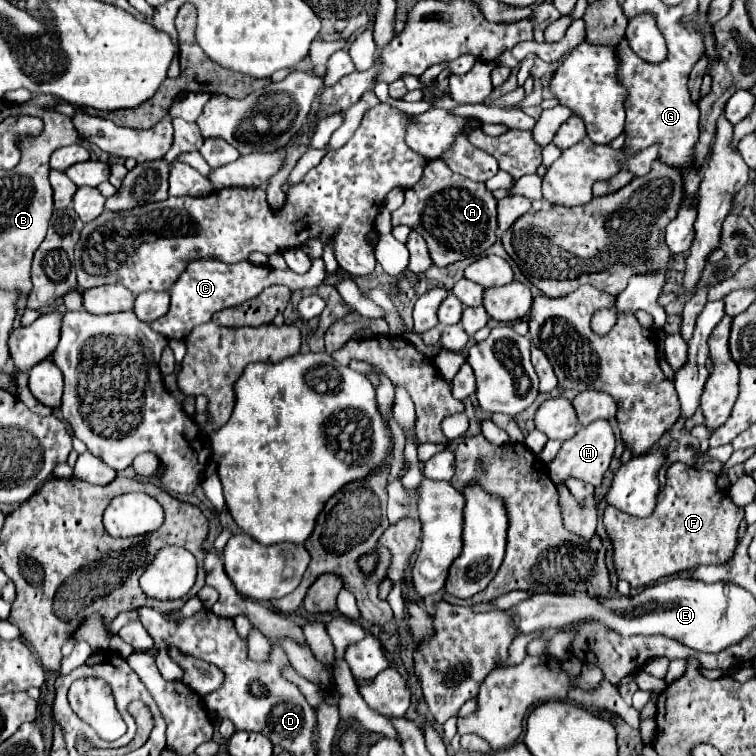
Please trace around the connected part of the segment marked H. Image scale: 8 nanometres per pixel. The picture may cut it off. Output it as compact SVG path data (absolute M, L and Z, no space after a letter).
M595 420L589 426L579 428L579 432L573 438L569 438L561 444L559 454L549 464L549 476L555 484L565 484L567 478L577 478L577 480L589 482L593 486L599 486L603 480L603 474L607 472L609 462L613 458L613 450L615 450L615 436L613 436L611 424L607 420Z

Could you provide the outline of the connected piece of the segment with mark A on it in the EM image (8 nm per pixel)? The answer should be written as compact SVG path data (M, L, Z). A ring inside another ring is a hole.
M433 160L425 166L423 178L413 188L405 190L405 202L391 214L391 222L393 226L405 224L419 232L429 246L433 264L443 268L457 260L479 256L489 246L493 246L497 230L495 206L495 198L485 188L485 184L451 172L443 160Z

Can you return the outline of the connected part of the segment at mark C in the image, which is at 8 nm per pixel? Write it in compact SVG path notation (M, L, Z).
M321 258L313 260L311 268L307 274L299 276L291 270L275 270L271 266L251 266L247 260L239 262L239 264L225 264L219 260L193 260L187 264L187 268L183 270L183 274L179 276L179 280L171 286L171 306L169 312L161 318L157 318L155 322L151 322L151 328L155 332L165 334L167 338L175 338L175 340L185 340L185 336L197 326L203 324L207 320L211 320L211 316L219 310L225 308L233 308L243 304L249 298L255 298L257 294L261 294L261 290L265 290L267 286L273 284L283 284L291 290L295 288L315 288L323 282L325 278L325 262Z

